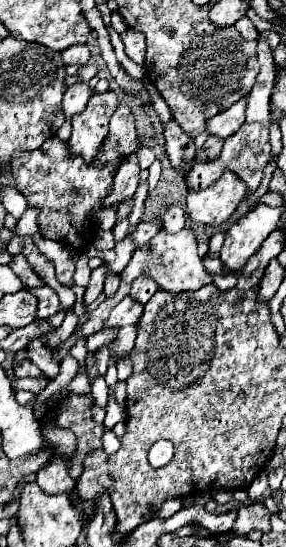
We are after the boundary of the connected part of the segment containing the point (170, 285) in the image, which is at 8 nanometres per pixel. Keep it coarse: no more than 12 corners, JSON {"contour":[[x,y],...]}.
{"contour":[[191,229],[159,231],[135,249],[121,285],[77,331],[103,329],[139,275],[165,291],[213,283]]}

